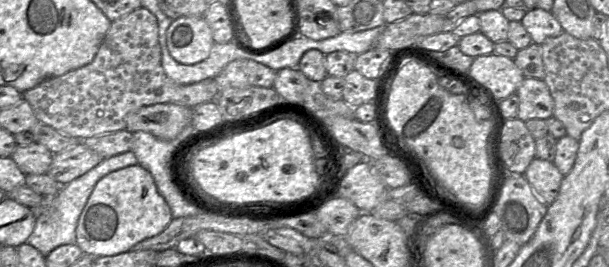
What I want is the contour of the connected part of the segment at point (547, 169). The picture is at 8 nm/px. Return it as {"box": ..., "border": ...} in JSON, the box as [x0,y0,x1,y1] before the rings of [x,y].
{"box":[524,157,564,205],"border":[[[537,157],[524,173],[534,192],[547,205],[557,198],[564,176],[553,162]]]}

